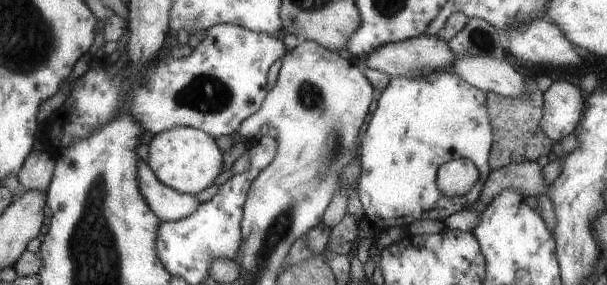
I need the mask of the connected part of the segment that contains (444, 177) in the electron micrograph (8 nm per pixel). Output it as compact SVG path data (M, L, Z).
M467 159L447 161L437 172L438 191L446 197L462 197L478 181L477 167Z

